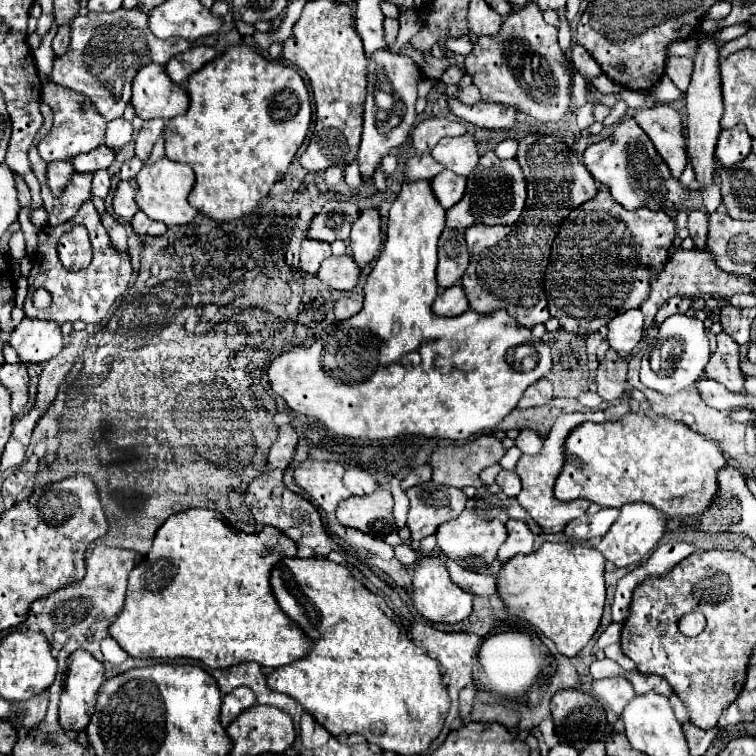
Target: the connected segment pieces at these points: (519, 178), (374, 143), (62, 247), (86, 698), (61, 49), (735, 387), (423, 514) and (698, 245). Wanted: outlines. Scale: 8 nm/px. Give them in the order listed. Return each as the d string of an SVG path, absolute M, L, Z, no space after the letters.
M485 151L479 159L475 171L467 177L467 191L463 199L447 209L447 227L449 229L467 229L475 223L481 225L513 225L523 207L525 207L525 177L515 159L501 161L495 151Z
M387 49L377 51L369 57L367 69L367 101L365 101L365 123L363 123L363 137L359 147L359 171L363 181L371 181L381 159L389 155L395 147L403 145L417 123L417 81L421 79L419 67L407 55L393 55Z
M83 225L73 227L65 235L65 239L59 239L57 253L59 253L59 259L61 259L63 267L67 267L69 271L81 271L81 269L89 267L89 263L91 263L91 243L89 243L87 229Z
M77 649L69 655L67 679L59 699L59 719L81 719L95 709L97 691L105 681L103 663L91 653Z
M69 25L59 27L59 31L57 31L55 39L53 39L53 53L59 57L59 55L63 55L67 51L67 47L69 47Z
M727 333L717 335L717 349L705 367L705 377L723 383L733 393L743 391L745 377L739 369L739 345Z
M433 481L421 483L417 487L411 487L411 491L407 491L407 495L411 499L407 527L411 529L411 539L413 541L421 541L421 539L433 535L441 523L451 521L457 515L461 515L461 511L465 509L465 503L467 503L467 495L461 489L445 487L445 485L435 485Z
M691 211L687 229L689 229L689 237L695 243L695 249L705 249L705 241L707 241L707 213L705 211Z

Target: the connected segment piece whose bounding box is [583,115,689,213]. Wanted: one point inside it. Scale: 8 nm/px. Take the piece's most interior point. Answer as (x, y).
(627, 161)

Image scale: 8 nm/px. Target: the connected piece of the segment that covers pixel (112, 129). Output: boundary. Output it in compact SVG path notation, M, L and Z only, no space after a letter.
M115 119L107 125L105 133L105 145L119 151L123 145L127 145L133 137L133 125L125 119Z

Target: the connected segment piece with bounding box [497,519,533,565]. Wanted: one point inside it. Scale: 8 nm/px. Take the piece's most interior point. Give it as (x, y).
(520, 540)

